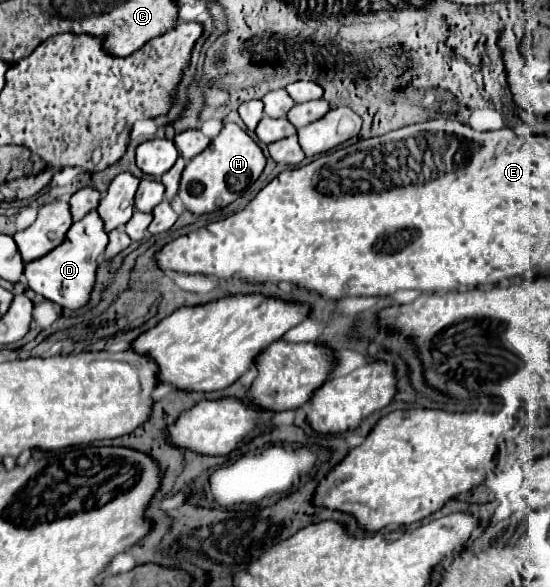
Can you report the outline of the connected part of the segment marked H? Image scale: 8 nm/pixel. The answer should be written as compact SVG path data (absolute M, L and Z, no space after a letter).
M226 123L222 131L210 141L206 151L188 161L182 173L178 197L182 199L186 209L192 211L194 215L212 213L238 199L244 193L244 189L260 177L264 165L266 157L262 149L254 143L254 139L246 131L242 131L236 123Z

